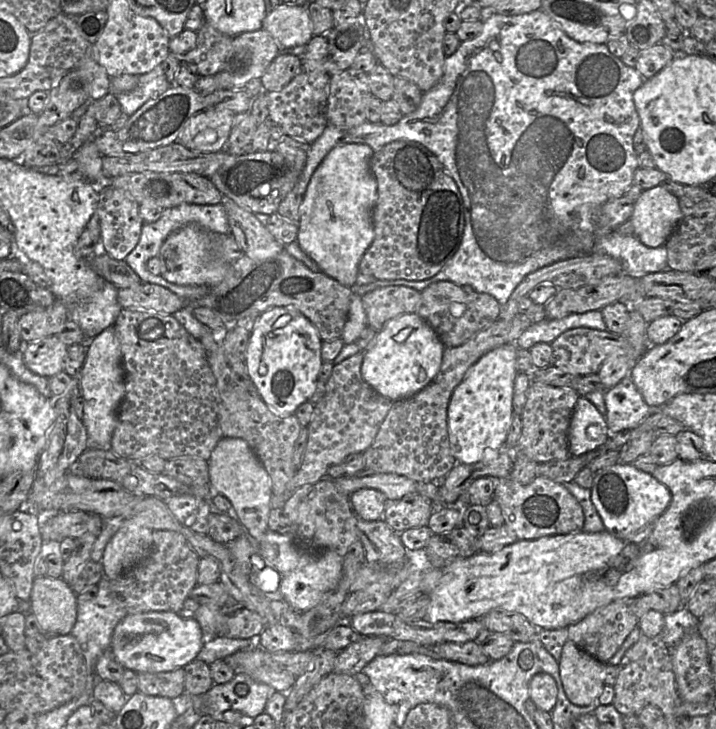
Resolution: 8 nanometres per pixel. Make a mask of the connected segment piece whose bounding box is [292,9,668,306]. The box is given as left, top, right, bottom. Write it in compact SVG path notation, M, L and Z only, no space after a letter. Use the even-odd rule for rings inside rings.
M541 9L519 15L503 15L489 11L482 16L482 20L483 29L481 33L471 40L461 42L457 50L451 56L446 57L444 74L440 82L431 90L423 92L421 103L416 111L404 115L394 125L375 124L367 121L357 127L343 130L328 124L324 132L309 145L304 170L292 189L295 194L301 197L304 196L313 173L333 148L344 144L358 143L370 146L375 152L391 142L408 140L423 145L439 160L445 171L455 181L463 199L464 232L458 249L439 273L429 279L420 281L376 279L366 285L357 285L355 283L350 287L352 292L362 296L377 288L386 286L406 286L421 292L433 283L449 281L459 286L469 286L475 292L490 294L501 306L504 306L513 291L528 274L555 262L581 254L595 253L610 256L620 261L622 274L634 278L641 279L647 274L668 269L665 245L657 248L647 247L635 235L624 236L619 234L617 230L598 239L595 239L591 233L594 211L606 201L623 196L626 190L634 184L634 173L641 166L639 154L635 151L633 143L634 134L640 128L640 117L634 103L634 92L644 83L644 77L635 67L625 65L620 58L614 56L606 44L573 40L564 32L560 24Z

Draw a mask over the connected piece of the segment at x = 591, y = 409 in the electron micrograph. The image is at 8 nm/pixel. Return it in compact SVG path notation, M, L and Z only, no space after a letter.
M580 396L568 429L570 455L591 452L607 443L610 436L605 417L585 396Z

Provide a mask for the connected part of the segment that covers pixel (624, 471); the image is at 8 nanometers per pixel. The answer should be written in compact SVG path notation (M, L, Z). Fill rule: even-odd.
M618 462L596 473L591 500L603 520L605 529L619 539L628 539L661 515L670 505L670 490L652 474L630 463Z

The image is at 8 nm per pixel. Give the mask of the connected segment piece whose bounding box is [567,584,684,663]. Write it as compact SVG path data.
M676 584L637 597L617 599L597 608L579 622L569 625L567 627L568 639L602 663L607 663L618 651L634 627L639 624L641 617L645 613L656 610L664 615L672 614L683 606L684 601Z

